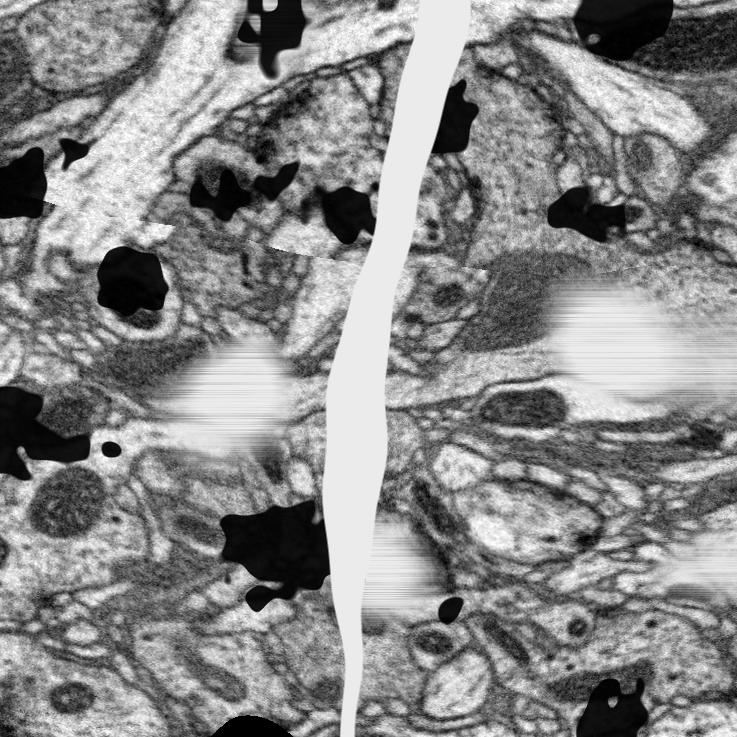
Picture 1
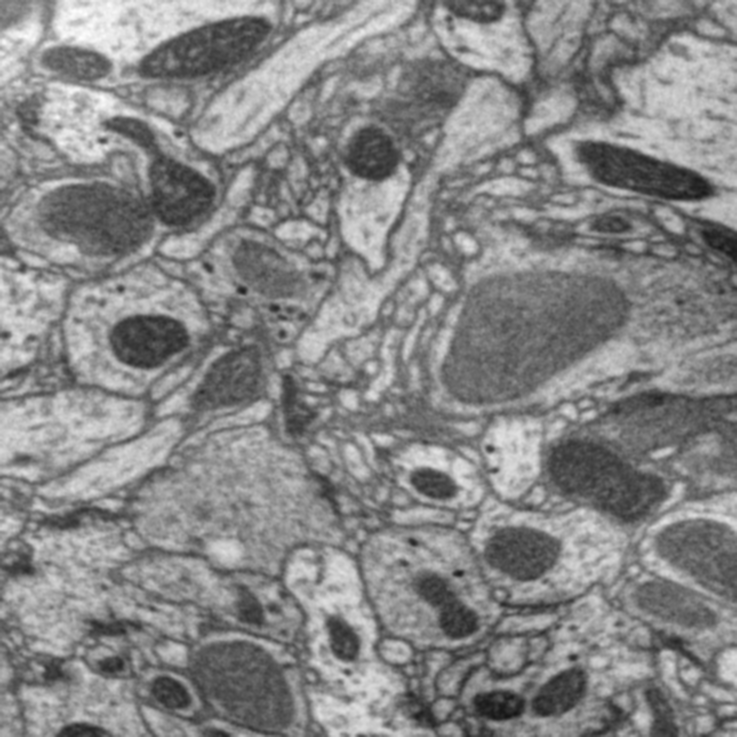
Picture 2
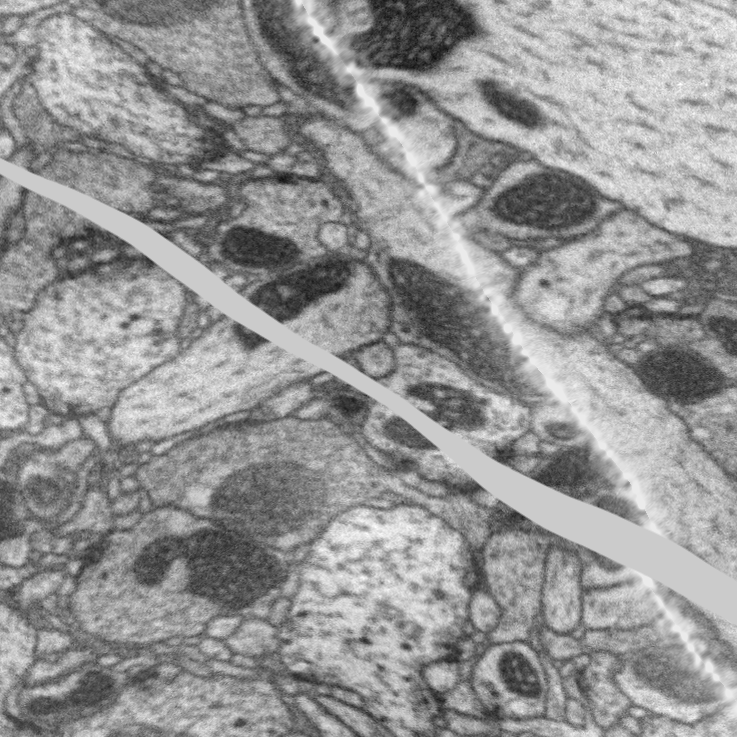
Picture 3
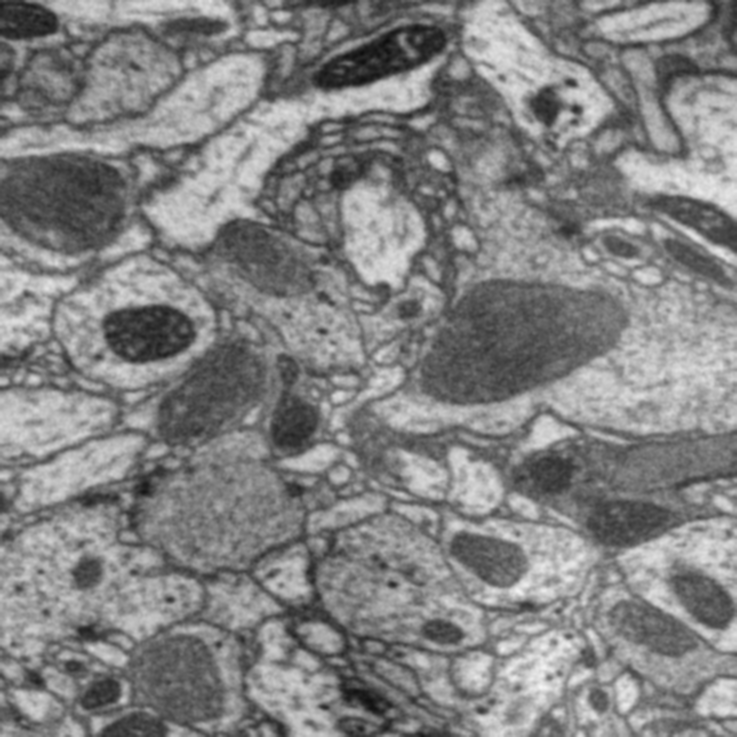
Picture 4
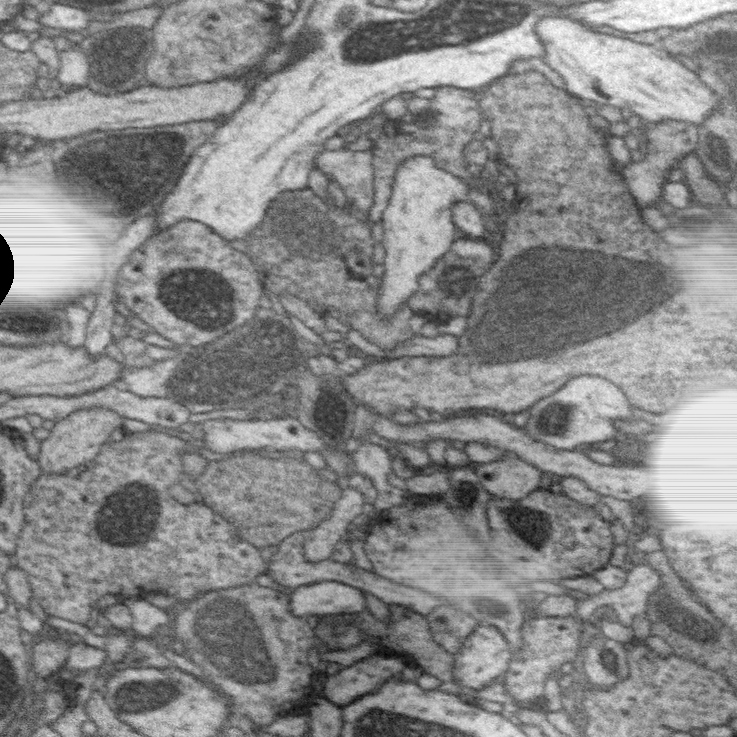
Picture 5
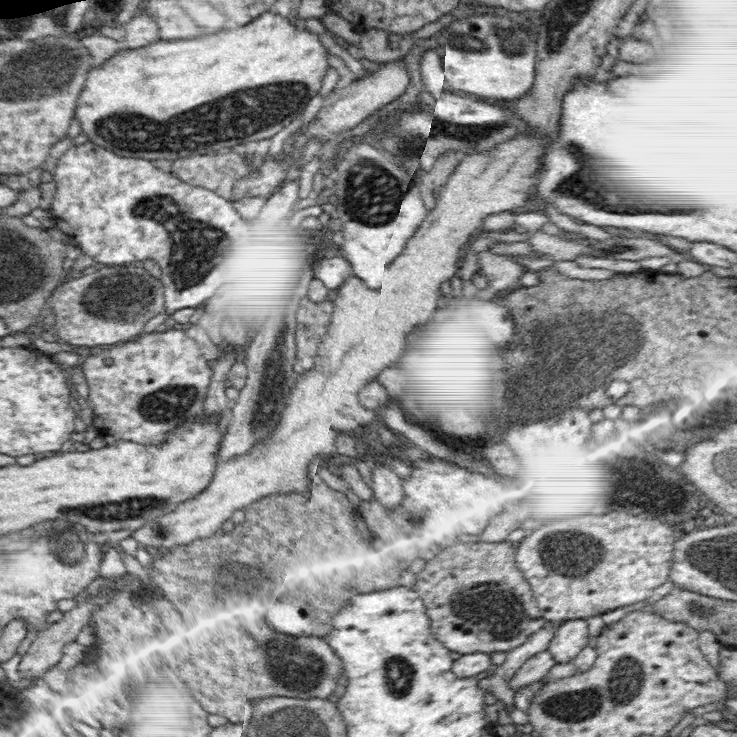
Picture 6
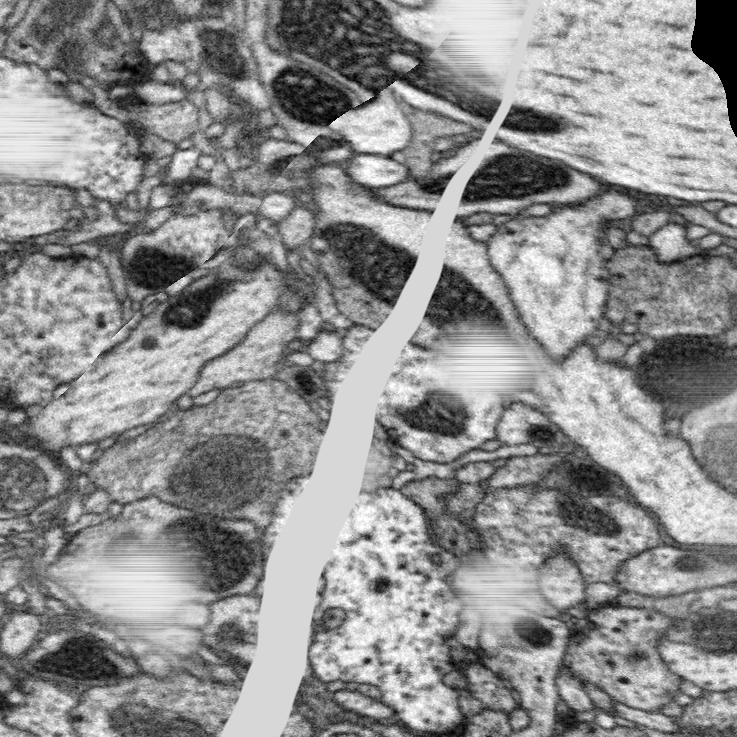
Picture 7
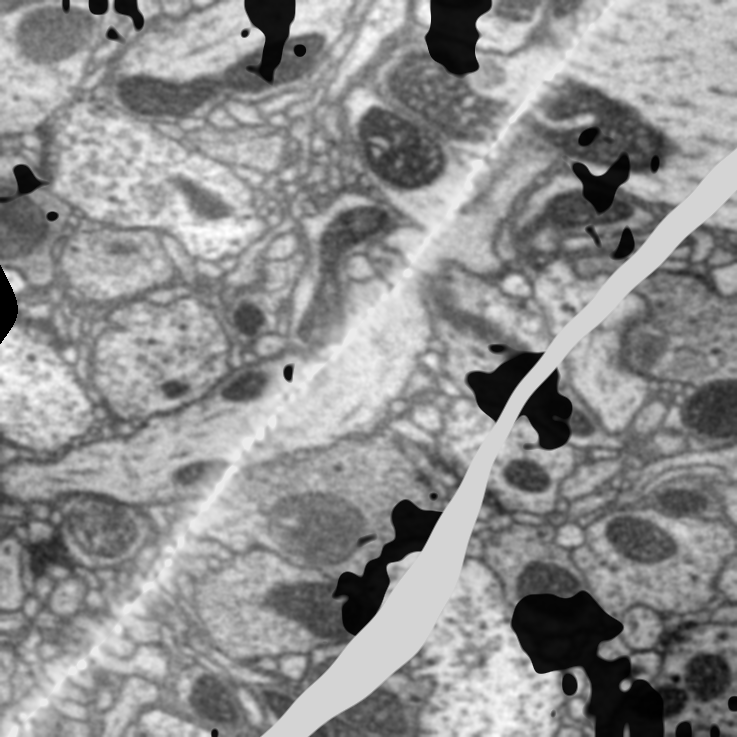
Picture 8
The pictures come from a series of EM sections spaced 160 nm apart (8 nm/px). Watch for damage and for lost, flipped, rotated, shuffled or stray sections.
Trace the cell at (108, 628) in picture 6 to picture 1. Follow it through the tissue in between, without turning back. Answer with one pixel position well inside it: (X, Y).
(57, 526)

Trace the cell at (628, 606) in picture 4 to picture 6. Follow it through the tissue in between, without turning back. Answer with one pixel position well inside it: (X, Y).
(736, 624)

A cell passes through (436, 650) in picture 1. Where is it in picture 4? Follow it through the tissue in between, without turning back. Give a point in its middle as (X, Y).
(515, 712)

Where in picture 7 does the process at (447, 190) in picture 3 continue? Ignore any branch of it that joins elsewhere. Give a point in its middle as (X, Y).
(375, 172)

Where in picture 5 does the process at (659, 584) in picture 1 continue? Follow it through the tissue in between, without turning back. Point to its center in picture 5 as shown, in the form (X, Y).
(630, 602)

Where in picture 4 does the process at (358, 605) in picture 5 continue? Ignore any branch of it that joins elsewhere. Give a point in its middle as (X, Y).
(319, 636)

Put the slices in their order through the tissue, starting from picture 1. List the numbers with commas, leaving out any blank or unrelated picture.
1, 5, 4, 2, 6, 8, 7, 3

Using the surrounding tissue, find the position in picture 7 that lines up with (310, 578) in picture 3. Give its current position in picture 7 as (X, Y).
(335, 567)

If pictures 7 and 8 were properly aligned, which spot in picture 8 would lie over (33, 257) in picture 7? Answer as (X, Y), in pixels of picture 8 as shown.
(138, 303)

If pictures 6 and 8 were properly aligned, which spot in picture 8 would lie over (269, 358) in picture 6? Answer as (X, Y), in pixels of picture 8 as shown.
(306, 328)

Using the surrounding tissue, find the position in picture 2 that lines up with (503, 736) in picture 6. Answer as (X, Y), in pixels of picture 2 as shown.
(445, 727)

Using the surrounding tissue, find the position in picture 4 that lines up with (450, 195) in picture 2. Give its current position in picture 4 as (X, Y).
(459, 198)

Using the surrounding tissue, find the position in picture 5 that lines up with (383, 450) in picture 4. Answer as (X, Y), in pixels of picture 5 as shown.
(431, 418)

